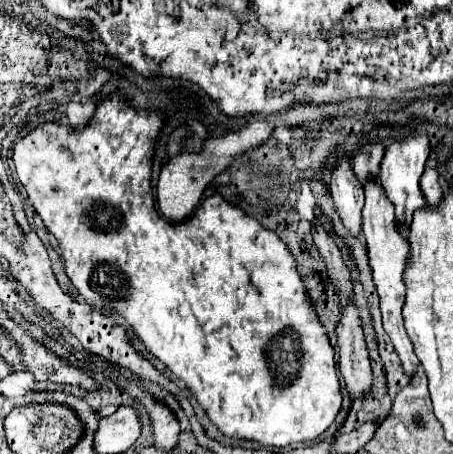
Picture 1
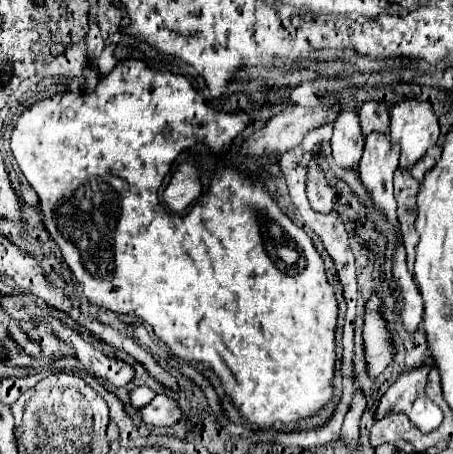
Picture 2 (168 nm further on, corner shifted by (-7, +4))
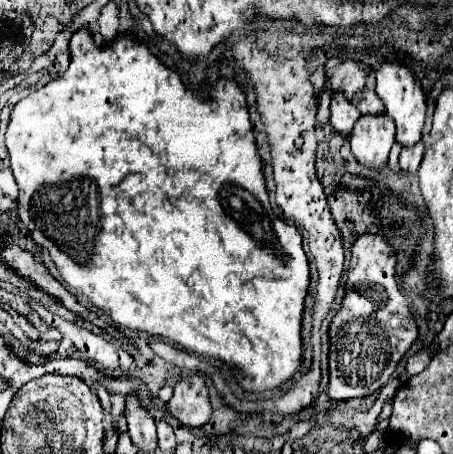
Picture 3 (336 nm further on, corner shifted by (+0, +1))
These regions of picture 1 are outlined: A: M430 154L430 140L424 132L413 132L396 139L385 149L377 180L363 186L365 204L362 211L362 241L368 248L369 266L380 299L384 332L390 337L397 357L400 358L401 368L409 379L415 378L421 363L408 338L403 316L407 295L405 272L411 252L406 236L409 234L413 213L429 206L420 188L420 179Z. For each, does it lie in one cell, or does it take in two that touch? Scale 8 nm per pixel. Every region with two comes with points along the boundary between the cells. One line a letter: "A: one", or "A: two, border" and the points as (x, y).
A: two, border (377, 179), (384, 196), (392, 206), (393, 223), (405, 237)

